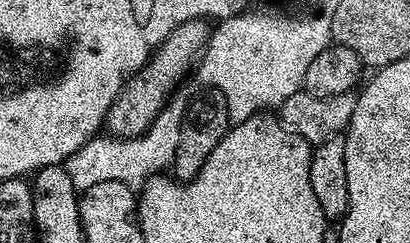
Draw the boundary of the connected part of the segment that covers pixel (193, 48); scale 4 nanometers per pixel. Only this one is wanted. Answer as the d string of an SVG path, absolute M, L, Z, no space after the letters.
M205 20L184 22L158 47L140 71L134 73L123 92L114 99L112 106L106 111L104 128L111 136L141 136L146 132L156 114L165 106L167 100L175 95L178 83L186 76L186 71L195 67L202 54L207 40L210 39L211 25Z

